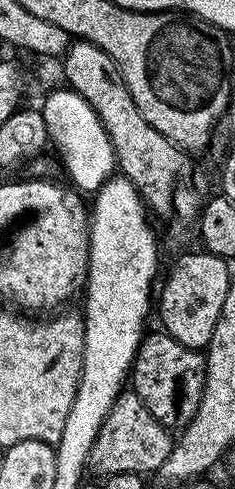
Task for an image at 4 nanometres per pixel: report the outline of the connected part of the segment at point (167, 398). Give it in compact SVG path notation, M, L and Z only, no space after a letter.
M166 331L148 332L139 343L135 364L129 374L130 388L149 407L153 419L157 419L169 431L182 431L191 424L199 410L203 382L207 379L207 359L198 349L190 349Z

